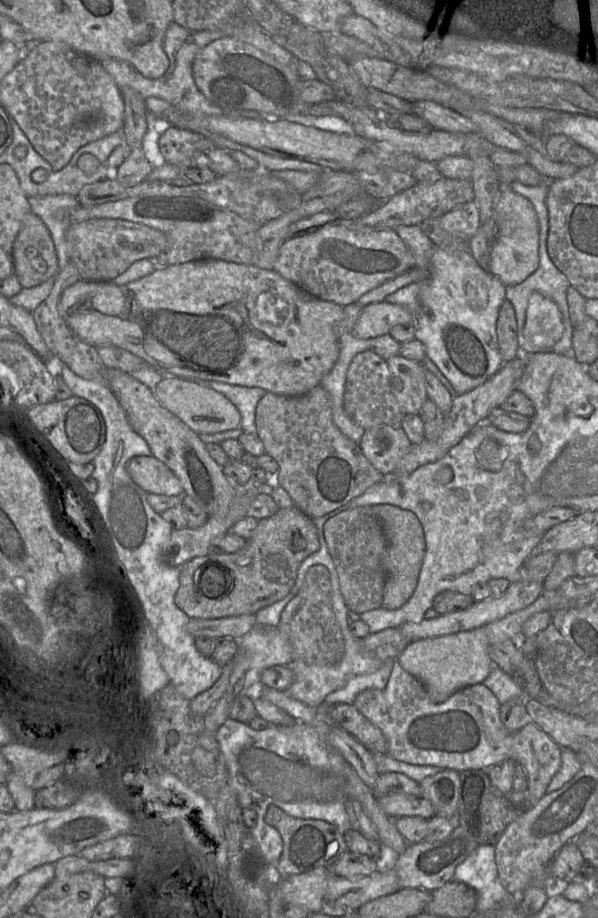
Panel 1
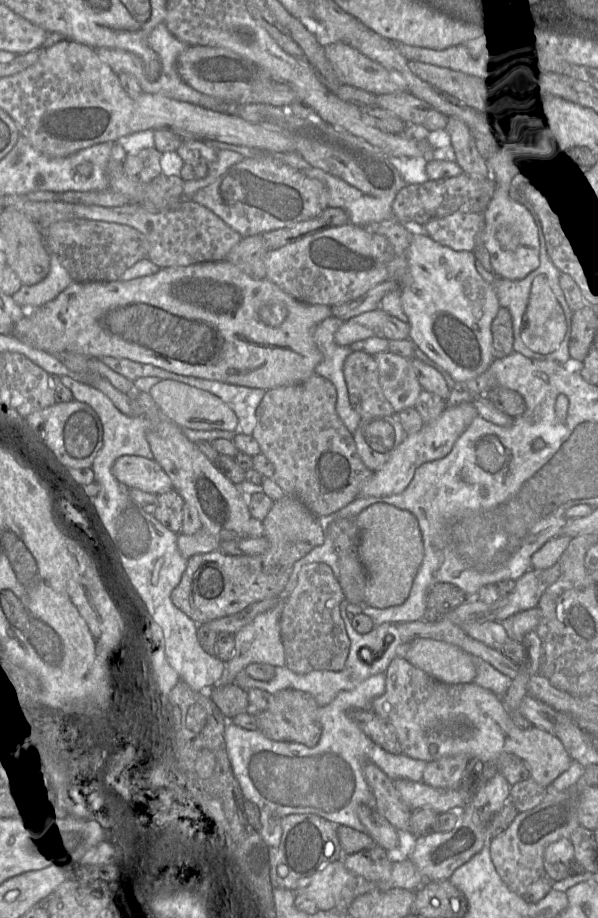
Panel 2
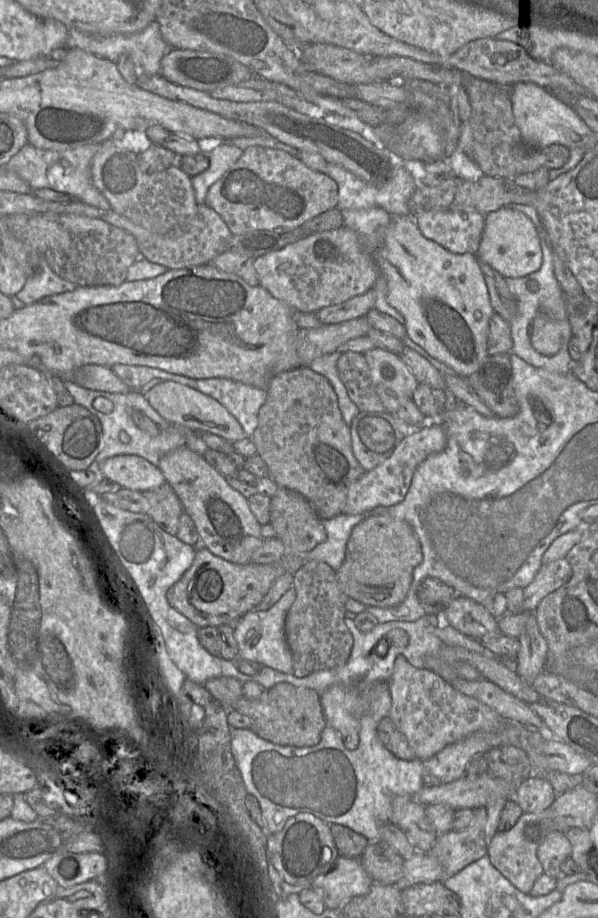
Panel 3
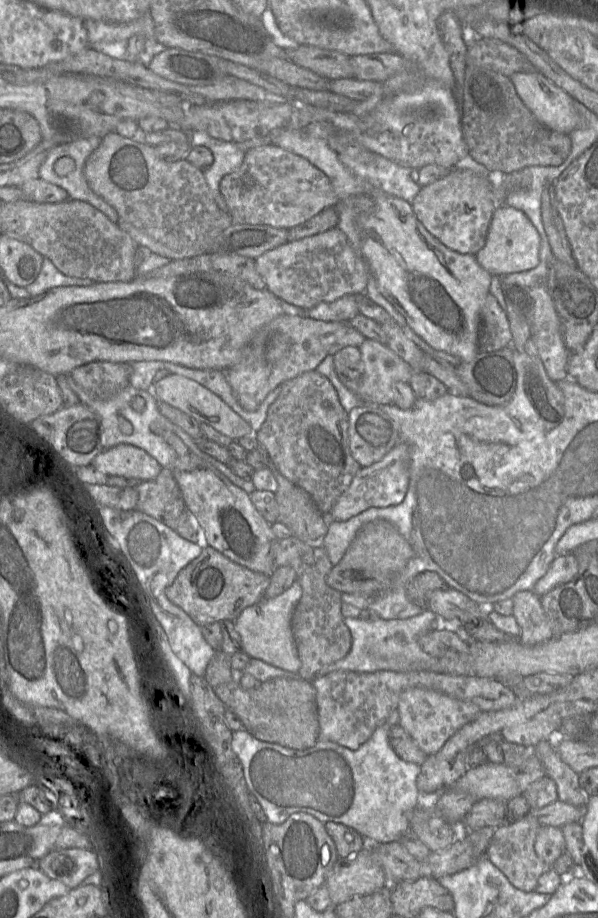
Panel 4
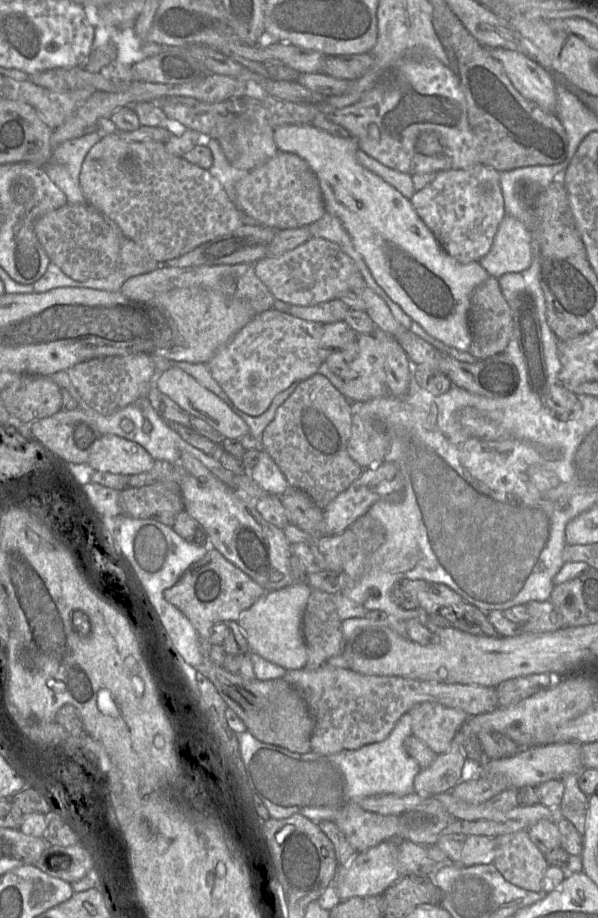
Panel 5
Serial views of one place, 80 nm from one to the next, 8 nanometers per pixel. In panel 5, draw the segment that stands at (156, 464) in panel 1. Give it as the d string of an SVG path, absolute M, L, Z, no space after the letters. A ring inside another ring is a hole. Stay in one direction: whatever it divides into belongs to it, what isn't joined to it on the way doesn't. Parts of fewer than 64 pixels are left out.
M106 434L95 442L87 464L96 471L131 476L152 469L155 460L138 443Z

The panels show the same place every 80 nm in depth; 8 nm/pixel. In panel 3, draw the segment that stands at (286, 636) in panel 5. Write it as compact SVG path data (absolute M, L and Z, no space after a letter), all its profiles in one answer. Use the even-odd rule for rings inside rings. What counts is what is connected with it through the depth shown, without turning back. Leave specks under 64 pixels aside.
M292 586L268 610L251 610L234 624L234 637L238 643L237 659L251 660L271 667L283 673L293 673L292 654L285 636L285 618L296 599L296 590Z

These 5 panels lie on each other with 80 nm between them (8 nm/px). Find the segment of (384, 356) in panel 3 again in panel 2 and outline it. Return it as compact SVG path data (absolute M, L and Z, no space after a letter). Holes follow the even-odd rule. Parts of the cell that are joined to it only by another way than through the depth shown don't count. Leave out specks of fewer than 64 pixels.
M386 351L374 355L378 366L379 383L386 399L396 413L415 407L423 390L410 359Z

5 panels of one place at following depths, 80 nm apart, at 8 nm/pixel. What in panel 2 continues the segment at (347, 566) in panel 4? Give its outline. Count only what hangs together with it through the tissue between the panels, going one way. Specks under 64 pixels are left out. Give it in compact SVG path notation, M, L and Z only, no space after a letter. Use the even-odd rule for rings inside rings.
M376 503L356 517L359 529L358 554L367 573L364 606L385 609L403 604L424 559L422 533L409 511L387 503Z

